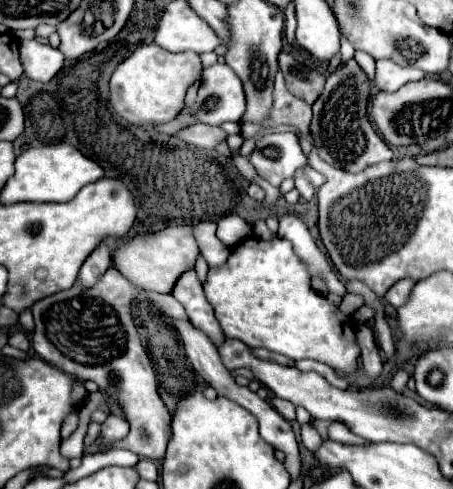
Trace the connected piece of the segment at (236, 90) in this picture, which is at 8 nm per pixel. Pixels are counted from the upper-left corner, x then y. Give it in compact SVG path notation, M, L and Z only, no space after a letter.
M215 64L203 70L203 80L199 86L197 102L195 102L195 118L203 124L221 124L221 122L239 122L245 114L245 92L241 80L227 64Z

